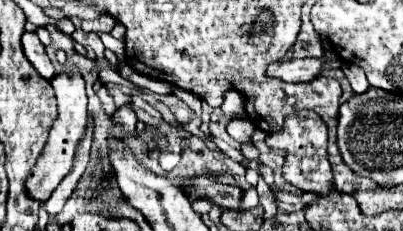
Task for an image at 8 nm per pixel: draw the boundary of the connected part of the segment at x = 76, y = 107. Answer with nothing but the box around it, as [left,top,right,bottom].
[25,66,87,202]

